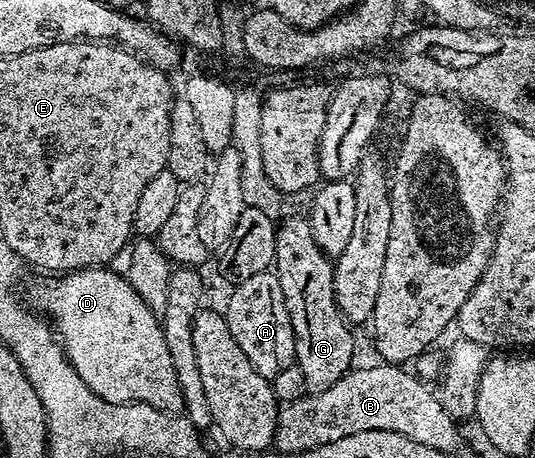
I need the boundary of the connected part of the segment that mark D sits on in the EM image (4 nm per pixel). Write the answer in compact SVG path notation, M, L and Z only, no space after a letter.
M106 266L77 268L74 272L46 278L50 280L36 285L30 292L33 307L48 318L71 366L92 394L110 404L147 404L157 412L181 413L182 390L176 378L176 366L172 366L172 354L168 354L168 342L164 342L159 317L141 300L125 275L110 270Z

